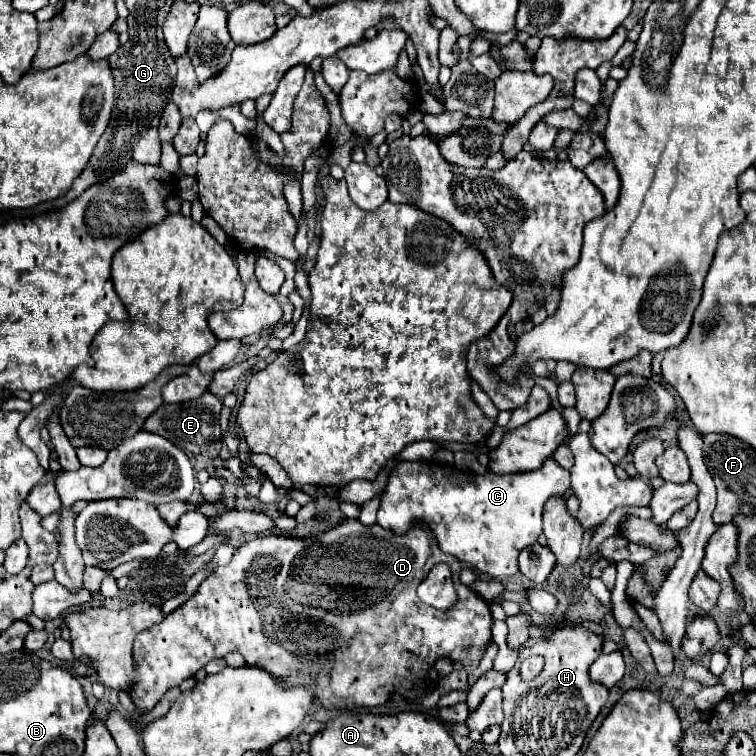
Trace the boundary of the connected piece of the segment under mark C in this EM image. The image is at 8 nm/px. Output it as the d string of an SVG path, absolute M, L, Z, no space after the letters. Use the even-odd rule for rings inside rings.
M553 457L539 469L525 473L497 475L493 471L475 475L447 463L401 461L389 477L380 499L377 523L395 535L413 527L433 533L439 549L469 565L477 573L503 579L519 573L517 555L543 533L545 503L569 489L569 471Z

